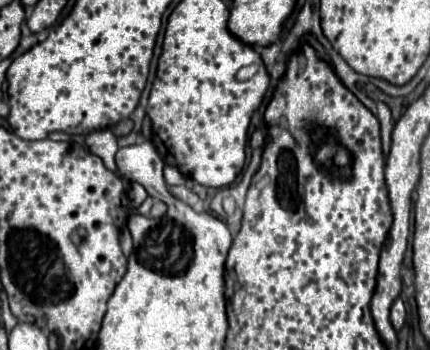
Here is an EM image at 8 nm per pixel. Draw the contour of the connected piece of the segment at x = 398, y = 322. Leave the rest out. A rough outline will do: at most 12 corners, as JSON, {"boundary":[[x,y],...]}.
{"boundary":[[399,297],[391,307],[391,323],[399,331],[407,320],[405,303]]}

